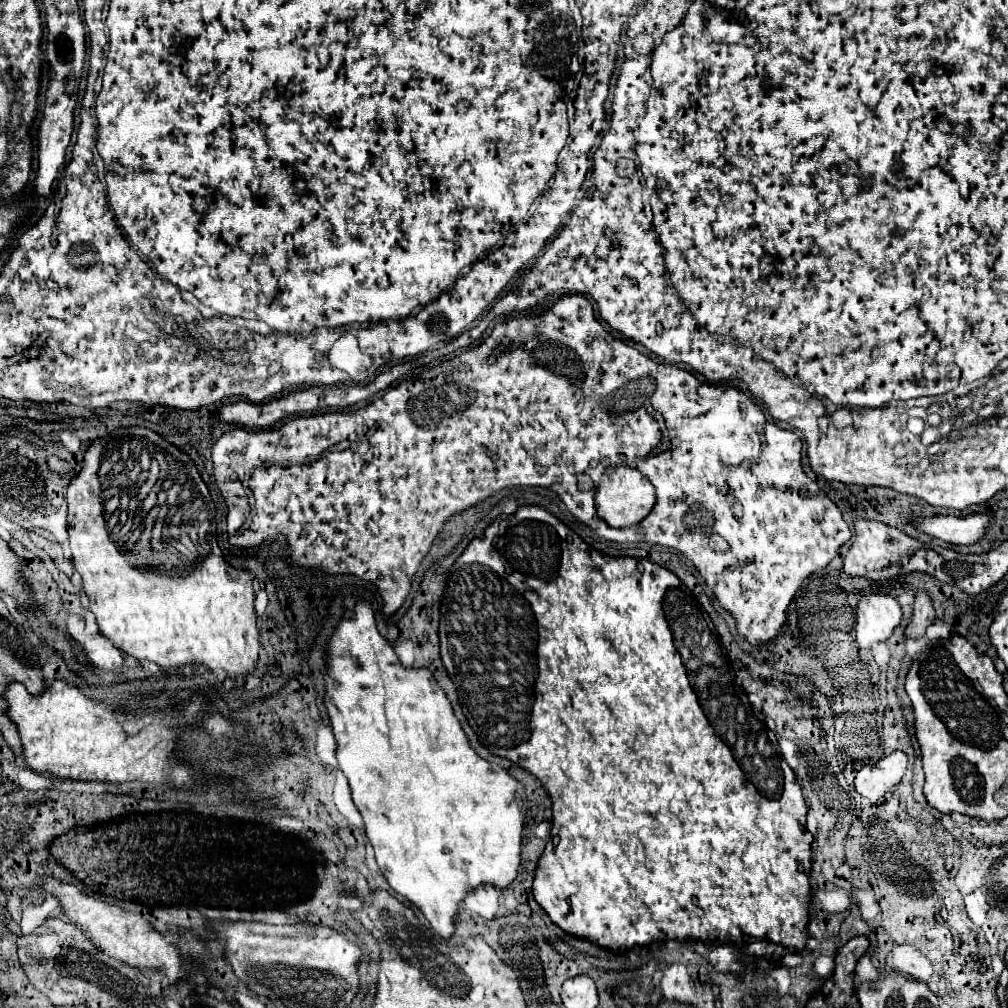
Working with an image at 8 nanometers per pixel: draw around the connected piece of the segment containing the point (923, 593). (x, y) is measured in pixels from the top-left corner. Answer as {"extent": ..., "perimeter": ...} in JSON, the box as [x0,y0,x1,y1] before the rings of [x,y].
{"extent":[905,590,935,638],"perimeter":[[[917,590],[915,594],[915,608],[913,608],[913,618],[905,628],[905,636],[919,638],[925,634],[925,628],[935,620],[935,608],[931,602],[931,596],[927,590]]]}

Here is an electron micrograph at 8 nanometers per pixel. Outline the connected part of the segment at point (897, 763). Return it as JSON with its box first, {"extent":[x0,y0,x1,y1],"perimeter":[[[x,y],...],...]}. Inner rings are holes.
{"extent":[855,750,907,804],"perimeter":[[[895,750],[879,760],[865,762],[855,774],[855,788],[861,796],[877,804],[879,798],[903,778],[905,766],[907,766],[907,754],[901,750]]]}

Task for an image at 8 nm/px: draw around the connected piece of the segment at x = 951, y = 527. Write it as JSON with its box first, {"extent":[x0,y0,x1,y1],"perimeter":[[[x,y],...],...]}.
{"extent":[919,514,989,544],"perimeter":[[[985,514],[971,516],[931,516],[919,518],[919,528],[949,544],[973,544],[983,538],[989,518]]]}

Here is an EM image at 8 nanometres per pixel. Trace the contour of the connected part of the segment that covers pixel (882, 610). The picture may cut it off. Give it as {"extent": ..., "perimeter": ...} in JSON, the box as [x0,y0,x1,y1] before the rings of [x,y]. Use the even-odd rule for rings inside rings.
{"extent":[855,590,901,648],"perimeter":[[[881,590],[861,594],[855,610],[855,636],[859,648],[871,648],[871,644],[887,640],[893,628],[901,622],[901,608],[897,600]]]}

